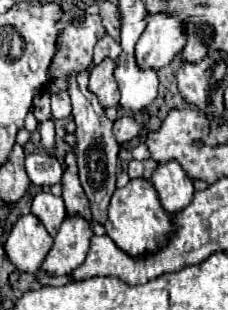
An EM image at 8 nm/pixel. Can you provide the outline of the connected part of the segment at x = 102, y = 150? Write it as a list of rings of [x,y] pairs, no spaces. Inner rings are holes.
[[[88,72],[72,76],[68,92],[72,98],[72,116],[76,122],[76,138],[78,138],[76,158],[78,158],[80,182],[90,200],[92,222],[104,224],[108,218],[108,202],[116,190],[116,164],[118,164],[120,144],[116,144],[116,138],[112,136],[112,122],[104,116],[104,108],[100,106],[96,96],[92,96],[92,92],[88,90]]]

